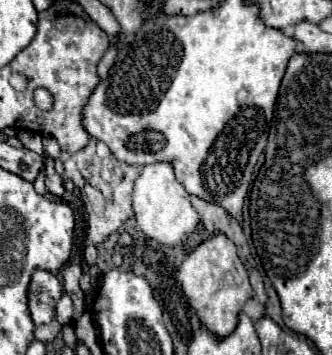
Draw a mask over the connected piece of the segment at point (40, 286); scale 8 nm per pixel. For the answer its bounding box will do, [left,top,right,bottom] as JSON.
[28,270,62,326]

